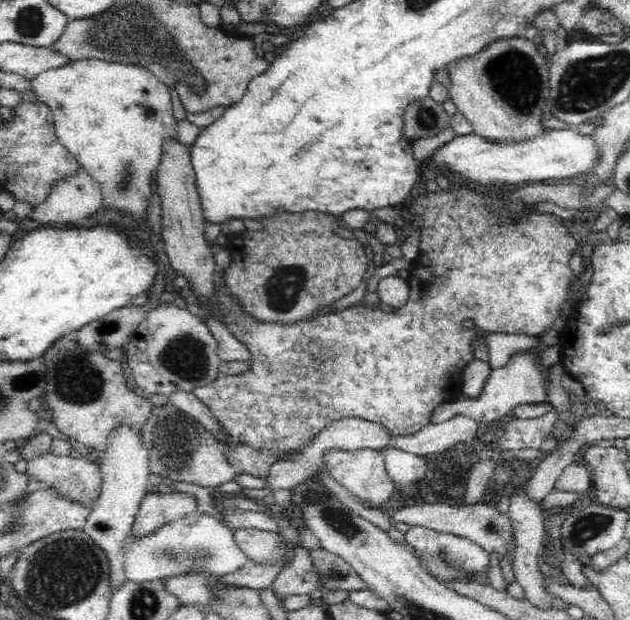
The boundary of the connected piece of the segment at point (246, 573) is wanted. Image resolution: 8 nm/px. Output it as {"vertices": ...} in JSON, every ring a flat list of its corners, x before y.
{"vertices":[[248,561,245,567,241,567,235,573,222,576,222,583,261,591,272,587,281,570,282,565,270,567,270,565,256,565,254,561]]}

